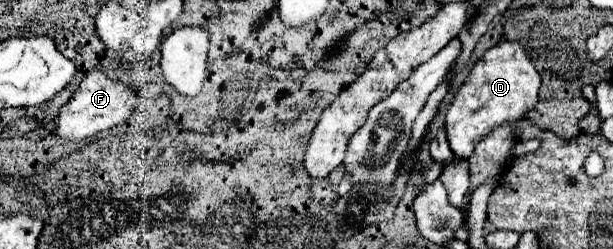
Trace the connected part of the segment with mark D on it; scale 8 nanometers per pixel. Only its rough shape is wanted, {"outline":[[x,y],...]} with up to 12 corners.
{"outline":[[519,43],[475,63],[447,109],[455,157],[537,103],[541,75]]}

